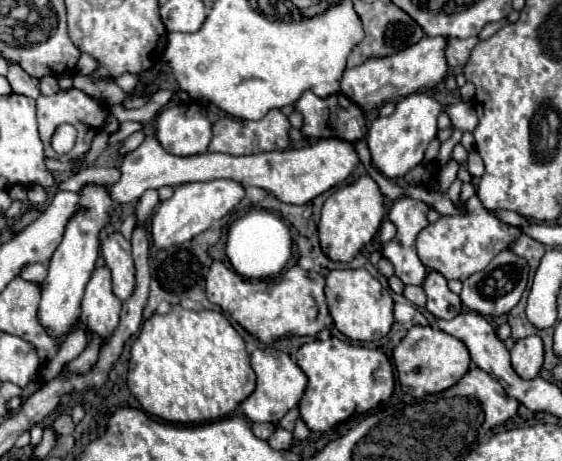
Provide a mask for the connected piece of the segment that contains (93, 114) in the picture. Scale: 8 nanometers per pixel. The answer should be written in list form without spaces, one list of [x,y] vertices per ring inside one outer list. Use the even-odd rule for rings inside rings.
[[[61,90],[55,96],[39,96],[37,98],[37,120],[39,120],[39,134],[41,134],[41,140],[45,144],[45,156],[47,158],[59,158],[59,160],[71,160],[71,158],[87,152],[89,146],[91,146],[91,140],[95,138],[95,134],[99,130],[103,130],[105,116],[107,116],[107,106],[101,100],[89,98],[81,90]],[[65,122],[71,124],[71,126],[75,126],[75,130],[77,130],[77,142],[75,142],[75,148],[71,152],[67,152],[65,156],[59,156],[51,148],[51,136],[53,136],[55,128],[59,124],[65,124]]]

